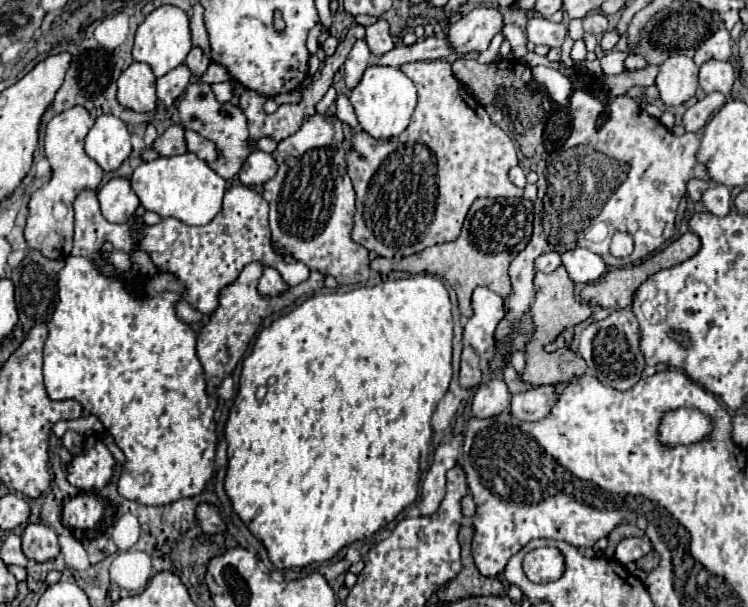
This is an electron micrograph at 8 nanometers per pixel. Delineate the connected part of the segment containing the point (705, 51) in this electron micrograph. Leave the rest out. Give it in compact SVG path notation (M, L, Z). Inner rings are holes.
M722 27L718 29L710 39L706 39L696 55L694 55L694 63L702 65L710 59L718 59L718 61L726 61L732 55L732 41L730 41L730 33Z

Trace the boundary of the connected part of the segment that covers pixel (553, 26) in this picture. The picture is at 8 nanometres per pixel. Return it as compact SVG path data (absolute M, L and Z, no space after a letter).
M530 17L526 25L526 37L534 45L546 45L546 47L560 47L564 43L568 29L562 23L552 23L542 17Z

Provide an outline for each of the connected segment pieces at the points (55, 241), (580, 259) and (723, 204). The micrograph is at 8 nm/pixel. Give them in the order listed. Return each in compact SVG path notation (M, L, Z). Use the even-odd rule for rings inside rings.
M74 105L72 109L56 115L46 127L44 149L52 165L52 179L44 187L40 187L30 199L30 205L28 205L30 215L26 221L24 237L32 249L40 249L50 259L60 259L60 257L70 255L72 235L74 235L72 201L82 189L98 189L102 181L102 167L92 157L88 157L84 151L84 137L92 129L94 121L96 119L90 117L90 113L82 109L82 105ZM58 205L64 205L66 213L54 213Z
M582 247L562 253L562 265L566 267L570 279L582 285L598 281L606 271L606 263L602 261L602 257Z
M712 185L702 193L702 203L706 209L718 217L728 215L730 211L730 191L726 185Z

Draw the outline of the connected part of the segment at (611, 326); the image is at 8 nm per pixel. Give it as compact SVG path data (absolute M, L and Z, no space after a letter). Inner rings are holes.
M616 309L606 319L590 323L580 335L580 357L594 371L596 379L612 389L626 391L634 387L644 371L644 357L640 351L640 329L632 309Z

